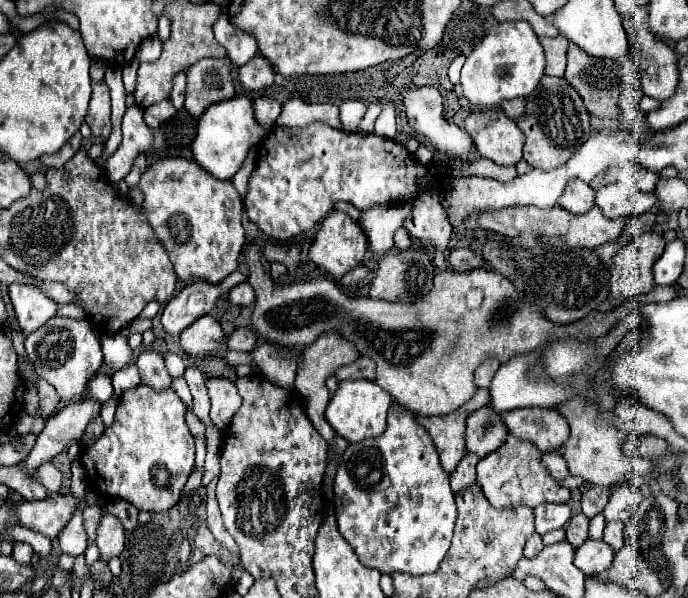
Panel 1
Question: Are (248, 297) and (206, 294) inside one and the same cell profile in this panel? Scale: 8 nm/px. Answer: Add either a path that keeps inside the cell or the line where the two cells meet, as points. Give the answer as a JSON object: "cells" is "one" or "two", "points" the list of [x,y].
{"cells":"two","points":[[227,296],[229,292],[234,287],[236,287],[236,285],[248,282]]}

